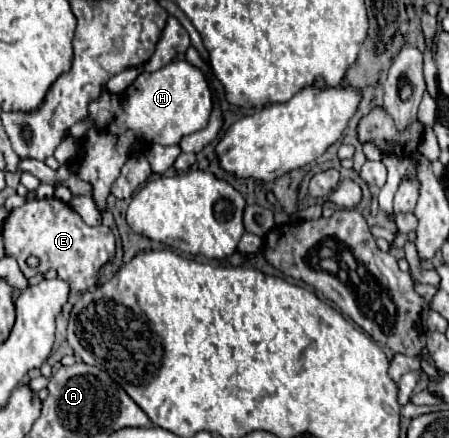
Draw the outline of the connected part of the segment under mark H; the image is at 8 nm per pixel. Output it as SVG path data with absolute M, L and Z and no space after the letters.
M172 61L154 73L140 73L138 79L132 83L132 87L126 89L126 93L110 95L108 91L104 91L98 101L92 101L88 117L96 121L96 127L92 131L88 131L88 135L82 139L82 153L78 159L78 165L80 165L78 177L92 183L96 207L100 211L106 209L106 197L110 193L110 187L116 181L116 177L120 175L120 167L128 160L130 145L136 139L138 141L146 139L148 145L154 145L154 143L176 145L176 143L180 143L182 137L204 129L208 123L208 117L210 117L210 111L212 111L212 93L208 89L208 83L206 83L204 75L196 67L192 67L188 61Z

